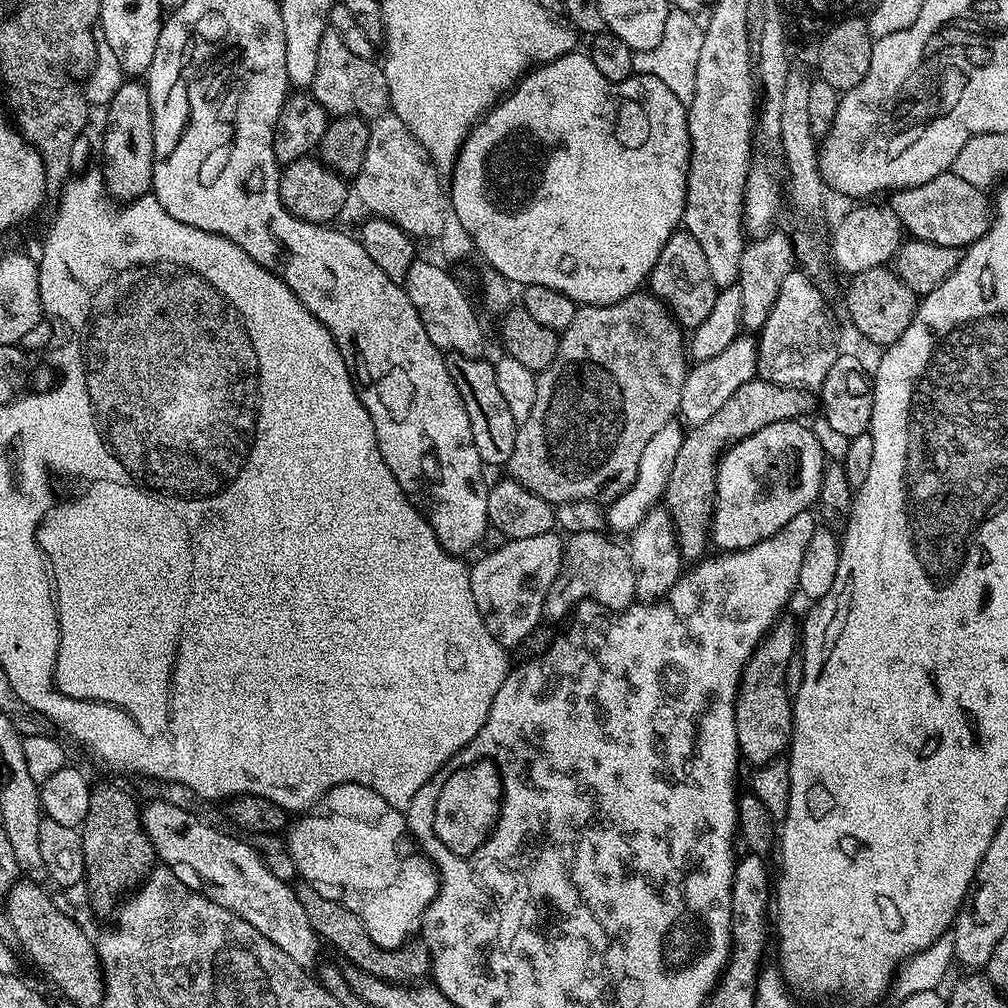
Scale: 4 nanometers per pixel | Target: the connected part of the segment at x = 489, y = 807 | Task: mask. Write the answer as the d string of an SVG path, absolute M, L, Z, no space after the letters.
M478 760L448 775L434 810L434 832L448 850L459 856L469 856L478 850L496 827L501 804L500 772L492 761Z

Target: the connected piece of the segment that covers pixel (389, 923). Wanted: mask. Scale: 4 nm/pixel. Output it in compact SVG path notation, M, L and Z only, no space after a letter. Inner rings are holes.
M361 784L334 786L324 795L322 807L301 815L286 832L286 851L294 858L296 875L313 884L326 898L346 906L366 926L370 938L383 948L401 948L421 931L424 912L436 897L440 877L431 863L414 847L406 835L406 816L390 806L382 794Z

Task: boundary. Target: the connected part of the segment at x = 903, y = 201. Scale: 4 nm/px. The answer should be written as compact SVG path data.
M952 170L938 174L938 178L930 178L930 182L922 182L922 186L893 191L890 199L890 211L900 220L901 229L913 240L964 250L982 238L992 225L994 208L989 193L964 182Z

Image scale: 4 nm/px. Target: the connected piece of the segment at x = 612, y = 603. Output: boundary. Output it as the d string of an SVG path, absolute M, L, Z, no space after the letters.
M603 531L574 533L563 541L560 573L550 585L544 602L545 621L563 621L584 600L593 600L609 612L621 612L637 599L627 547L623 543L615 544L611 535L604 535Z

